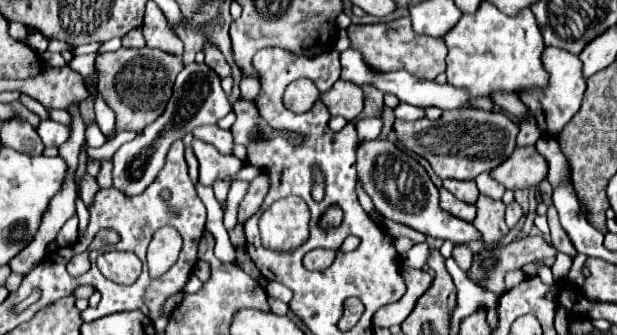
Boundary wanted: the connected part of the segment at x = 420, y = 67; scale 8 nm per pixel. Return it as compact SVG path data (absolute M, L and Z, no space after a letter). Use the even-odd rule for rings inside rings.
M408 17L390 21L390 23L376 23L376 25L350 25L348 37L352 47L360 51L366 63L378 71L398 71L404 69L422 79L436 79L436 75L446 71L446 45L444 39L434 39L426 35L416 35Z

